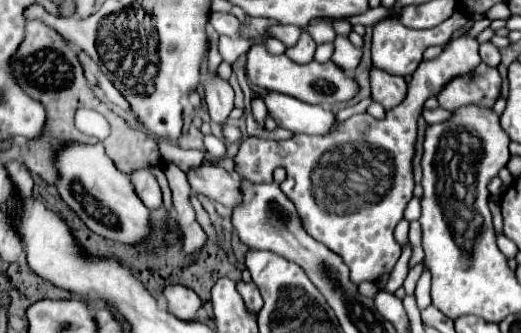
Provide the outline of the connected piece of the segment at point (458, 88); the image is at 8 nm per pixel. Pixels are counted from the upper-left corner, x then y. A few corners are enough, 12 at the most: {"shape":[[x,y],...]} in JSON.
{"shape":[[480,63],[470,75],[450,79],[438,93],[442,109],[468,103],[492,107],[500,73]]}

